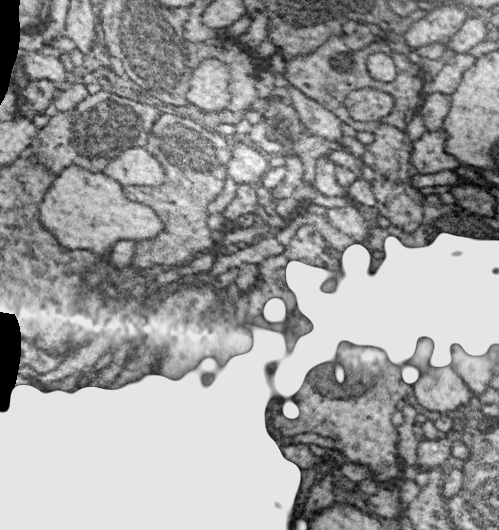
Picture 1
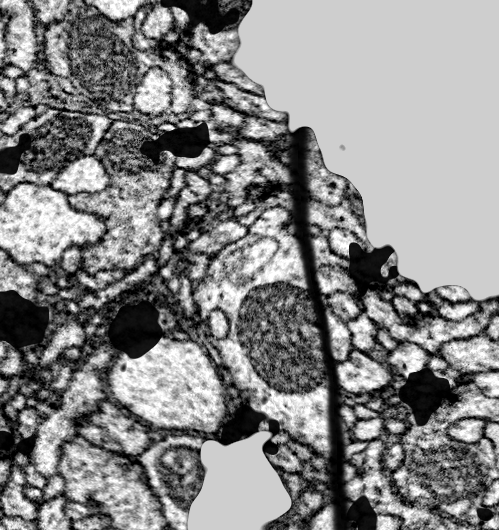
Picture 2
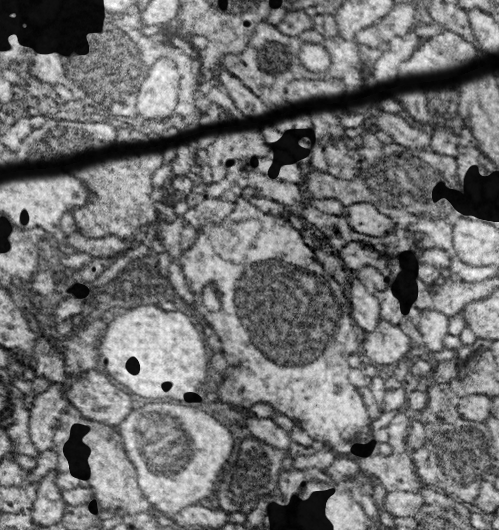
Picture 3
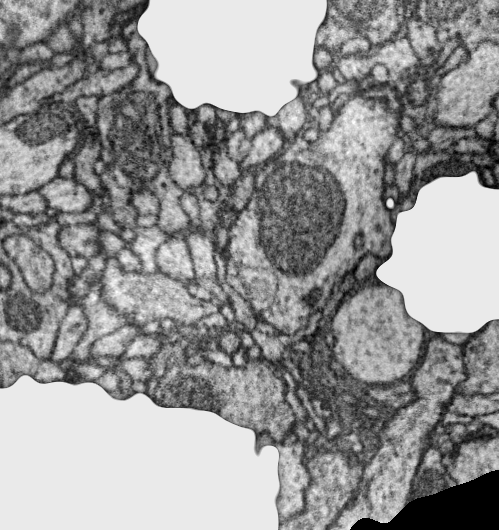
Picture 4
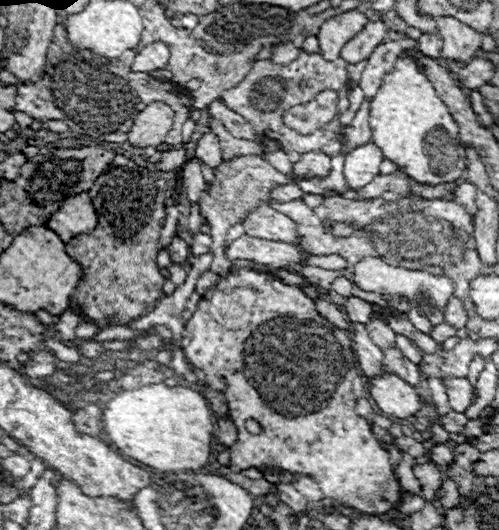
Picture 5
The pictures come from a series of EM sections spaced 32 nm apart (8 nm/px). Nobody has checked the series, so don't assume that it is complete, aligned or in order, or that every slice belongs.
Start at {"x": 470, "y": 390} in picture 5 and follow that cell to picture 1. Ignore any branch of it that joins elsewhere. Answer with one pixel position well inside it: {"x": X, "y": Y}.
{"x": 478, "y": 368}

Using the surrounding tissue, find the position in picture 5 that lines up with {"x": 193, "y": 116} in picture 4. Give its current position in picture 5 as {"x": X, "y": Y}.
{"x": 421, "y": 304}

